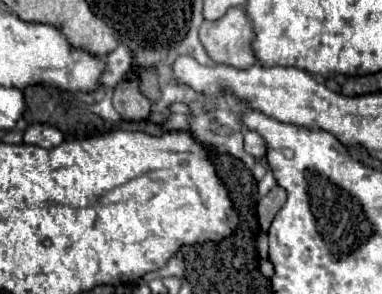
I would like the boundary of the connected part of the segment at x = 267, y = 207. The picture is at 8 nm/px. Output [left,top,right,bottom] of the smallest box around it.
[258,186,286,232]

